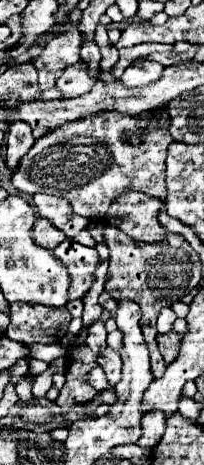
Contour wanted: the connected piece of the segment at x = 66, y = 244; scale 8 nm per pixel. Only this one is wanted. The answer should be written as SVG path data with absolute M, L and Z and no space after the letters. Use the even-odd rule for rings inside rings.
M64 239L54 249L54 255L58 259L62 259L62 263L66 263L68 273L72 277L72 283L68 289L70 299L82 299L88 293L88 289L92 287L94 273L96 273L98 263L100 263L96 249L80 245L72 239Z

